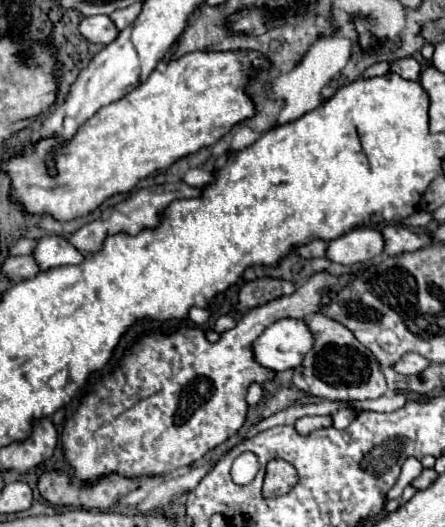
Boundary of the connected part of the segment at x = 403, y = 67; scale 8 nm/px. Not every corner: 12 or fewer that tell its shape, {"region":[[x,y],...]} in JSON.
{"region":[[413,57],[393,61],[391,71],[417,81],[421,73]]}

